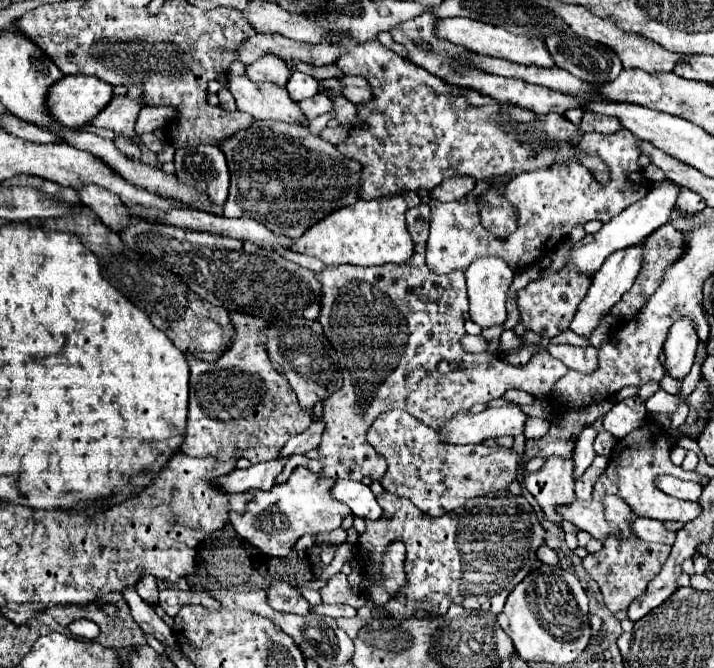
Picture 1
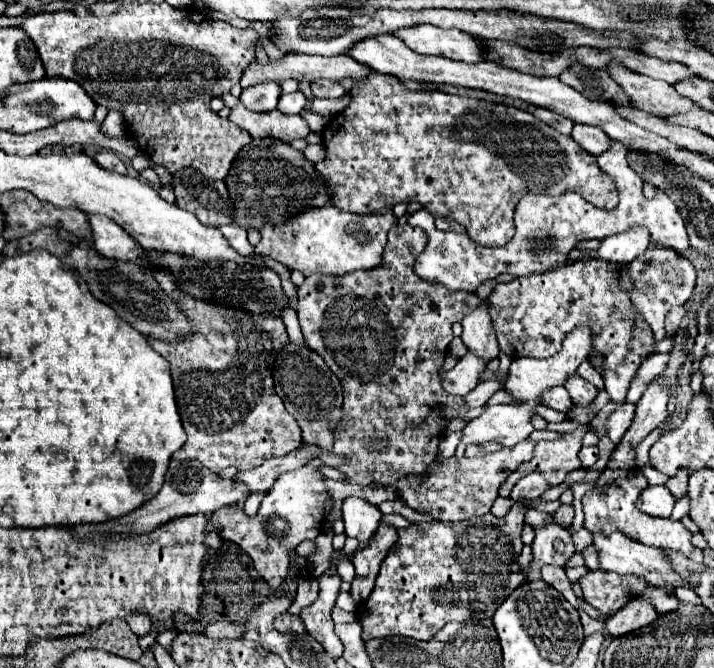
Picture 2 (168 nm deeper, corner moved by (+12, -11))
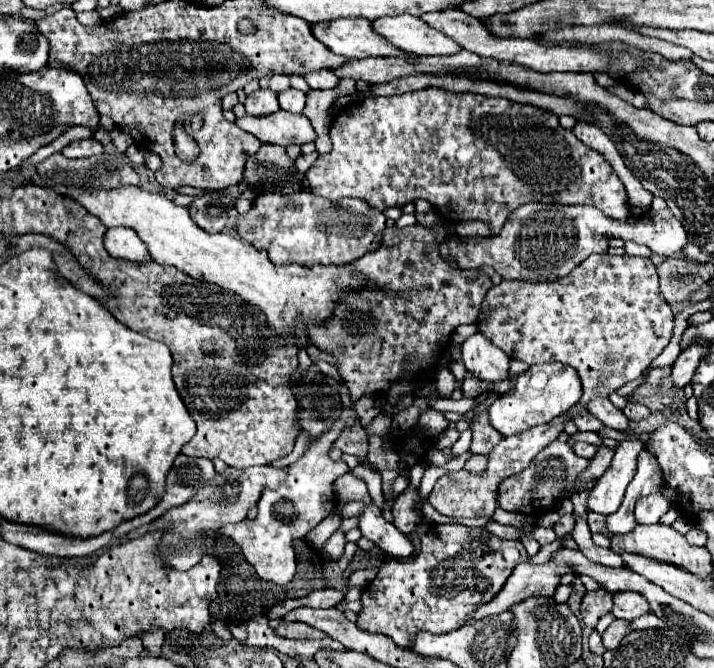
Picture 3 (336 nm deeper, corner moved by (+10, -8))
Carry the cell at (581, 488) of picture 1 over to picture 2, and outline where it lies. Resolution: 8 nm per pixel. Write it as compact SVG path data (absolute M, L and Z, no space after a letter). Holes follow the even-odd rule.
M568 504L560 506L560 510L554 514L554 522L564 526L564 528L568 528L572 524L572 518L574 518L574 508L568 506Z

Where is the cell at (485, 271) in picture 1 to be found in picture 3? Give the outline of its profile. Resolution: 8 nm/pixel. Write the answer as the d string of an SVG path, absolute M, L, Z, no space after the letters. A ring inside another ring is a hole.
M480 331L462 343L462 361L466 371L484 381L500 381L508 375L510 357L498 347L494 347Z

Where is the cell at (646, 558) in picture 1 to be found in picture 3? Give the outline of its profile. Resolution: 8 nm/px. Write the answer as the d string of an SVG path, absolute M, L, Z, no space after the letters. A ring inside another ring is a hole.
M600 587L598 591L586 591L582 597L582 619L588 627L594 627L602 615L606 615L612 609L612 593Z

